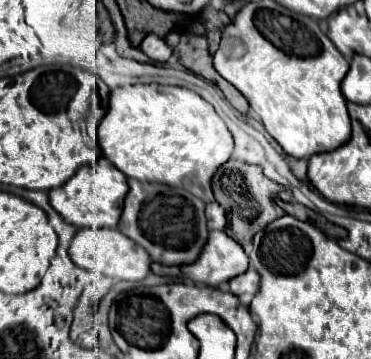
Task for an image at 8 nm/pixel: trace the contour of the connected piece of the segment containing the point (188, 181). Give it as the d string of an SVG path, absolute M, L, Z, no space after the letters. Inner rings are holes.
M136 84L118 88L116 102L110 102L106 116L98 126L98 136L104 158L108 158L128 178L136 178L142 182L160 182L166 186L180 186L206 204L214 202L212 176L224 162L228 162L234 148L232 134L226 128L224 120L216 114L212 104L208 104L192 90L160 84Z

